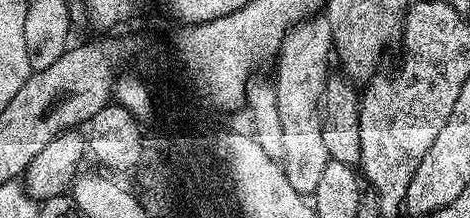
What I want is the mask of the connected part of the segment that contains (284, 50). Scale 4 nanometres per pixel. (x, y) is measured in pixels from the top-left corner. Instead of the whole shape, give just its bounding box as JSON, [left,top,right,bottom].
[273,17,333,196]

